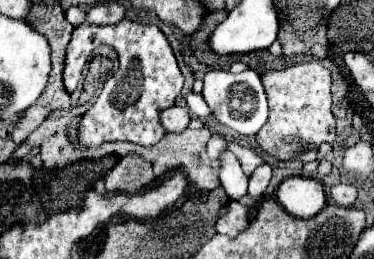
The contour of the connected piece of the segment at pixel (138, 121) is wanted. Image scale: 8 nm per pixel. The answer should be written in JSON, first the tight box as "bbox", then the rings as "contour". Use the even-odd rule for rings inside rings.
{"bbox":[64,18,184,148],"contour":[[[124,18],[118,24],[94,26],[94,24],[80,24],[72,32],[72,40],[66,50],[66,64],[64,64],[64,86],[68,92],[76,90],[80,74],[92,54],[92,50],[100,44],[110,44],[116,48],[120,58],[120,68],[114,76],[110,76],[102,92],[98,94],[96,102],[82,114],[78,124],[78,142],[86,148],[100,146],[104,142],[142,142],[142,144],[156,144],[166,134],[160,112],[174,106],[176,96],[182,92],[184,76],[178,68],[176,56],[160,32],[158,26],[140,24]]]}

